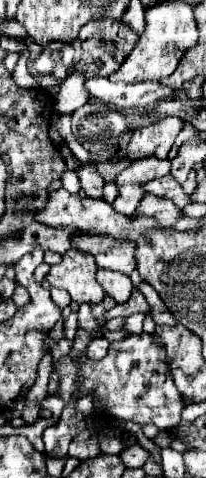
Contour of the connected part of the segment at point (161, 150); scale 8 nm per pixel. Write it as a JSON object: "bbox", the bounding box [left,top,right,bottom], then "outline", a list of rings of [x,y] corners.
{"bbox":[128,116,184,160],"outline":[[[168,116],[162,122],[134,130],[134,138],[128,144],[128,158],[138,160],[144,156],[166,158],[174,146],[174,138],[184,128],[184,118]]]}

